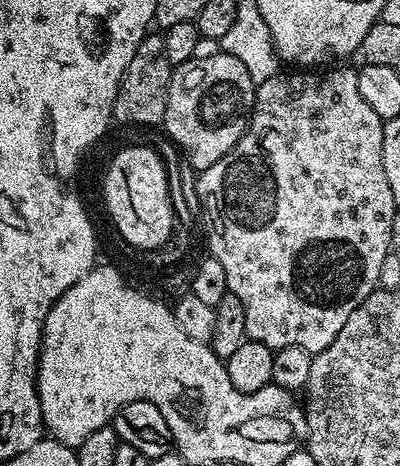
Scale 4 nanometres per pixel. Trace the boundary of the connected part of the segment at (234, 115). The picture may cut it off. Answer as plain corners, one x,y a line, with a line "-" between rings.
218,50
217,55
204,55
198,54
192,59
188,59
185,63
176,64
172,68
169,77
169,88
167,89
167,97
165,98
165,117
163,120
163,128
165,127
164,134
168,136
173,143
176,144
177,150
183,156
184,162
190,163
194,172
200,173
203,169
207,169
211,165
215,165
215,161
219,161
219,157
223,157
228,151
239,141
239,137
243,137
247,120
251,114
251,108
255,102
255,84
251,81
251,73
247,73
247,68
241,64
236,57
231,57
226,51

